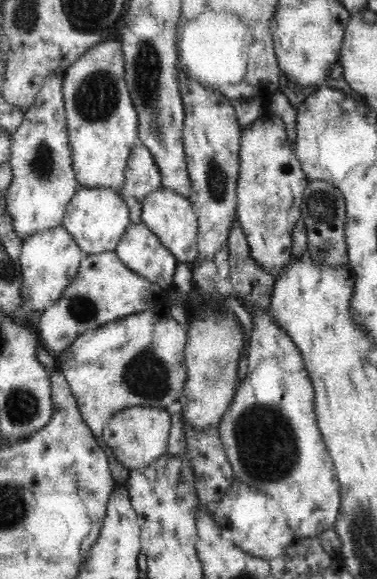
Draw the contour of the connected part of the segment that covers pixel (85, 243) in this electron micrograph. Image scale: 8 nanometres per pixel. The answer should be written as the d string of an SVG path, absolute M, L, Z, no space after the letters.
M79 187L68 203L62 222L62 226L73 236L84 255L114 251L129 224L131 224L129 207L121 193L98 187L95 189Z

